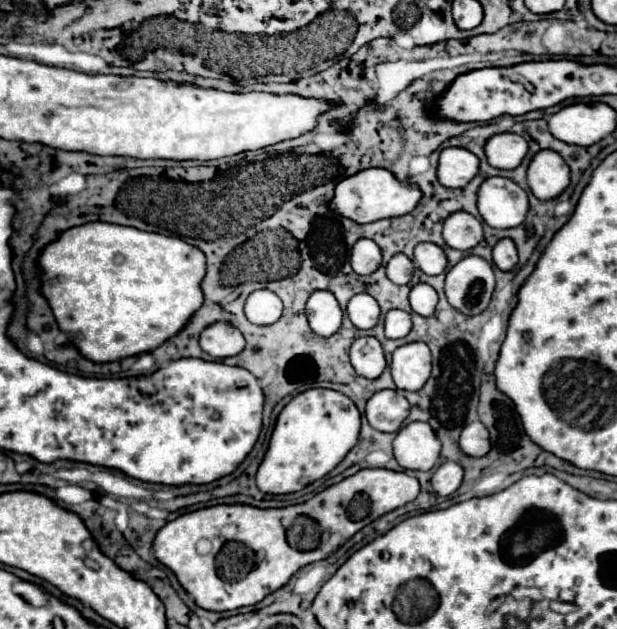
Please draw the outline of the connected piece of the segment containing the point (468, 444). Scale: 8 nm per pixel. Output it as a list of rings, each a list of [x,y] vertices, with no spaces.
[[[480,421],[466,425],[466,429],[462,429],[460,433],[460,449],[470,457],[486,455],[490,451],[488,429]]]

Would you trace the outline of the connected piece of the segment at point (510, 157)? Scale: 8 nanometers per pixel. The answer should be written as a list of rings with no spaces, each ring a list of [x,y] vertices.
[[[500,133],[490,137],[484,147],[488,163],[498,169],[516,169],[528,153],[528,145],[524,137],[516,133]]]

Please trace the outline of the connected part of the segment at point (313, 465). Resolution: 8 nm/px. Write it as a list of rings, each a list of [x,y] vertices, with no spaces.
[[[308,389],[296,395],[280,413],[268,451],[256,473],[262,493],[284,495],[310,485],[330,473],[356,445],[360,431],[360,411],[344,393],[330,389]]]

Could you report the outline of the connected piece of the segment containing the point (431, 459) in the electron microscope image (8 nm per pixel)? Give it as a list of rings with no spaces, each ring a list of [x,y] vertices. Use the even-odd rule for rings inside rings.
[[[422,421],[408,423],[394,439],[394,457],[404,469],[430,471],[440,455],[440,441],[430,425]]]

